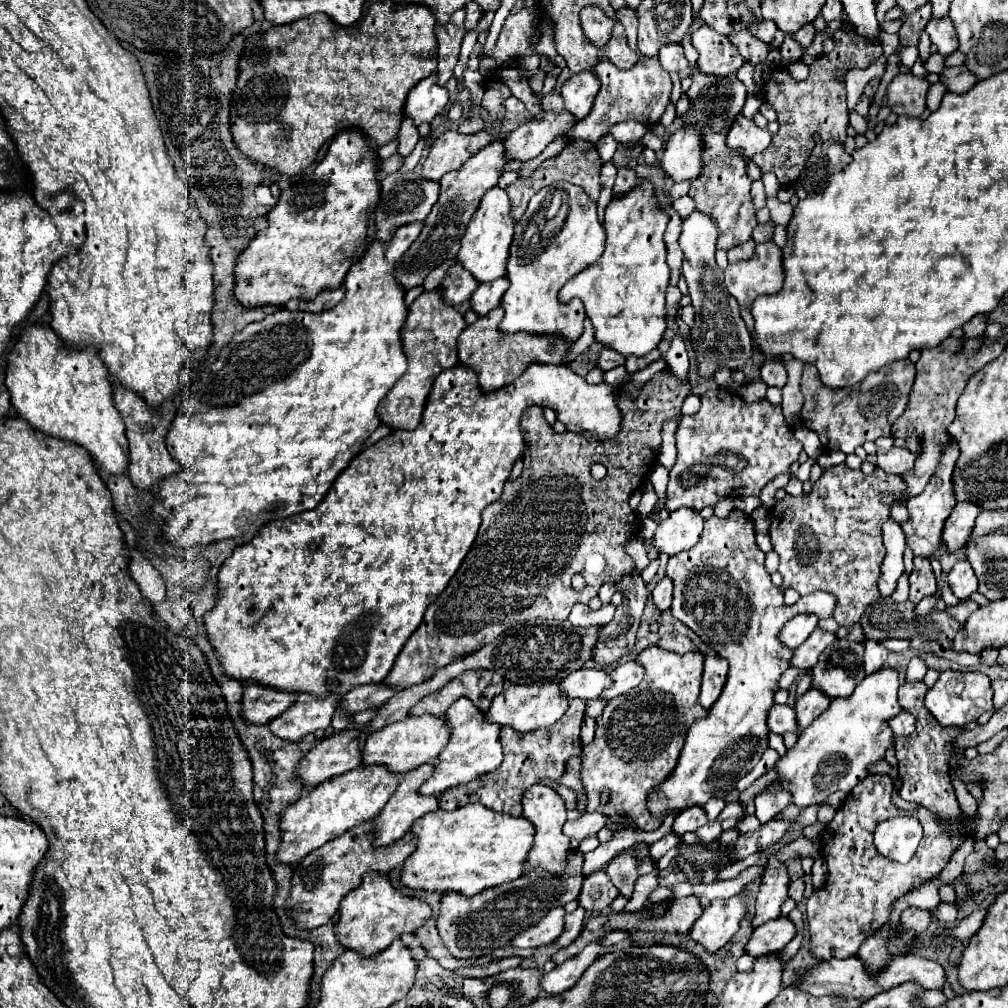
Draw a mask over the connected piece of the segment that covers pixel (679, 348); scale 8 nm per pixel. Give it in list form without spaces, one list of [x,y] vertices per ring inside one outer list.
[[[676,338],[670,346],[670,350],[666,352],[666,362],[670,368],[676,370],[676,376],[684,376],[686,370],[688,370],[688,352],[686,352],[686,346],[680,338]]]

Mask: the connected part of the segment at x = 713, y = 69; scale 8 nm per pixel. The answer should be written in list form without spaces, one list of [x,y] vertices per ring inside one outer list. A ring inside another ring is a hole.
[[[708,24],[692,32],[692,46],[698,50],[698,66],[706,74],[728,76],[744,64],[744,58],[728,36],[720,36],[716,30],[708,28]]]

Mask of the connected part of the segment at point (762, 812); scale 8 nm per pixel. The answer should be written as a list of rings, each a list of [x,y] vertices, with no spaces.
[[[764,790],[756,796],[756,816],[762,824],[772,820],[792,802],[792,794],[788,790]]]

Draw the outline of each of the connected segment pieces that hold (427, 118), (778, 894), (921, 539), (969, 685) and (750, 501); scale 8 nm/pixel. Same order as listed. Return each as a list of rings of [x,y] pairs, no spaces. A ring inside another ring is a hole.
[[[430,74],[428,78],[420,80],[406,100],[406,114],[412,116],[414,124],[420,126],[422,122],[432,122],[432,118],[444,110],[448,104],[448,88],[438,84],[438,74]]]
[[[770,860],[762,876],[762,888],[756,900],[756,914],[752,918],[752,928],[758,928],[768,920],[780,916],[782,902],[788,898],[788,882],[790,878],[786,874],[786,866],[776,860]]]
[[[948,446],[946,452],[944,452],[944,456],[942,456],[942,460],[940,460],[940,468],[930,478],[928,486],[924,488],[924,492],[918,494],[918,496],[912,496],[906,502],[906,508],[908,508],[910,518],[902,524],[902,530],[906,534],[906,546],[914,552],[914,556],[930,558],[936,550],[940,550],[944,546],[942,544],[944,522],[950,516],[952,508],[956,506],[956,494],[954,494],[954,488],[952,488],[952,472],[954,472],[954,466],[956,466],[956,458],[958,456],[960,456],[958,448],[956,446]]]
[[[940,672],[940,678],[926,694],[926,708],[942,726],[966,726],[976,722],[980,714],[992,710],[990,678],[982,672]]]
[[[740,496],[734,500],[734,506],[746,514],[750,514],[752,510],[756,510],[760,506],[760,498],[758,496]]]

